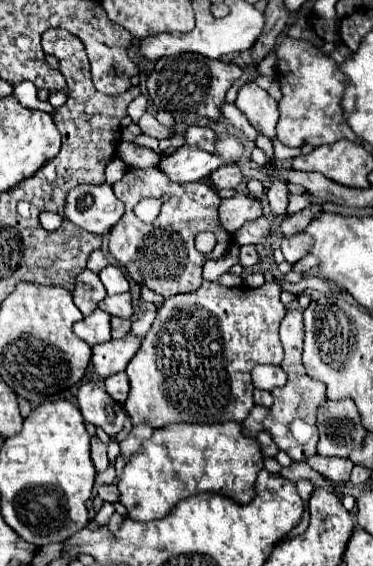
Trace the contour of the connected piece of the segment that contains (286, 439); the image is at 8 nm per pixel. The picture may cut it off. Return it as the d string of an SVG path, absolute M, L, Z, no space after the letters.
M290 309L280 323L280 341L284 347L284 359L280 367L288 375L288 383L280 389L272 389L274 403L268 409L268 417L262 421L264 429L272 435L272 441L278 445L278 449L286 451L292 457L292 461L304 461L316 455L316 443L318 443L316 409L322 405L322 401L326 401L326 385L308 377L302 365L302 337L304 337L302 311Z

